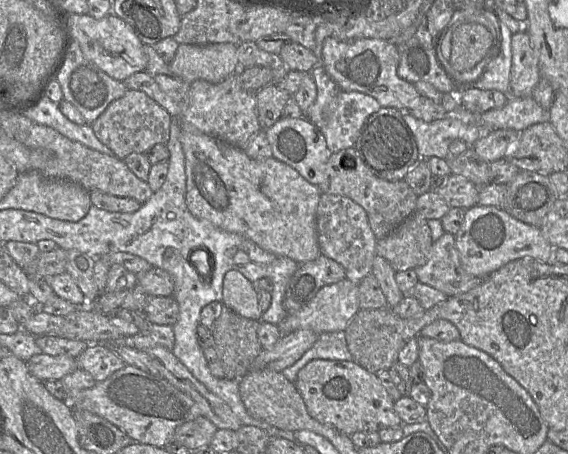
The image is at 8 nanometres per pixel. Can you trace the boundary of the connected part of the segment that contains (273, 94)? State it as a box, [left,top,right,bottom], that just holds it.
[256,84,292,130]

